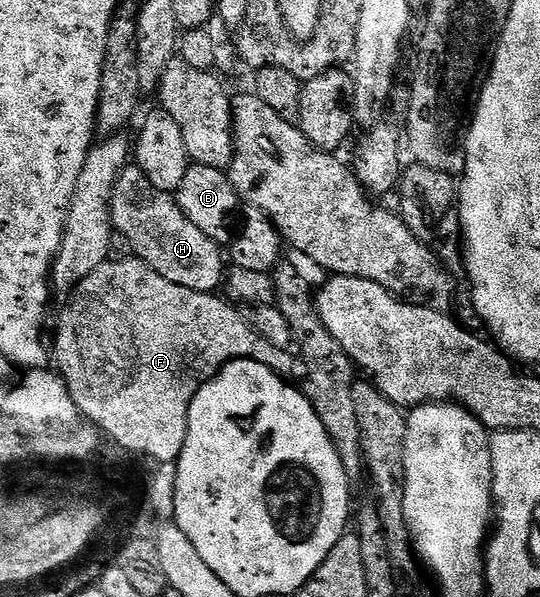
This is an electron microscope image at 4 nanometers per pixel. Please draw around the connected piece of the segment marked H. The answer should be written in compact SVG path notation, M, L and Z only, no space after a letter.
M126 166L115 184L109 207L114 231L127 236L132 253L152 270L159 272L159 276L171 280L171 284L179 284L204 294L212 294L218 289L216 286L222 285L222 247L203 236L203 232L199 232L199 228L195 228L195 224L183 216L176 197L155 188L140 166Z

